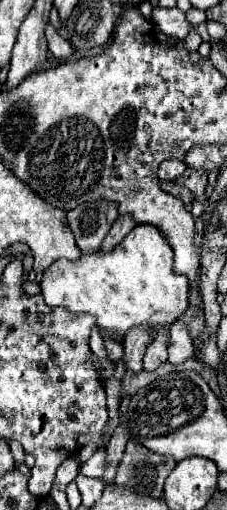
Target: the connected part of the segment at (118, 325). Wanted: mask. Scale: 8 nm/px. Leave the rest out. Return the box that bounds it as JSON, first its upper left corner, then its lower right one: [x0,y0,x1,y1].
[41,224,189,340]

